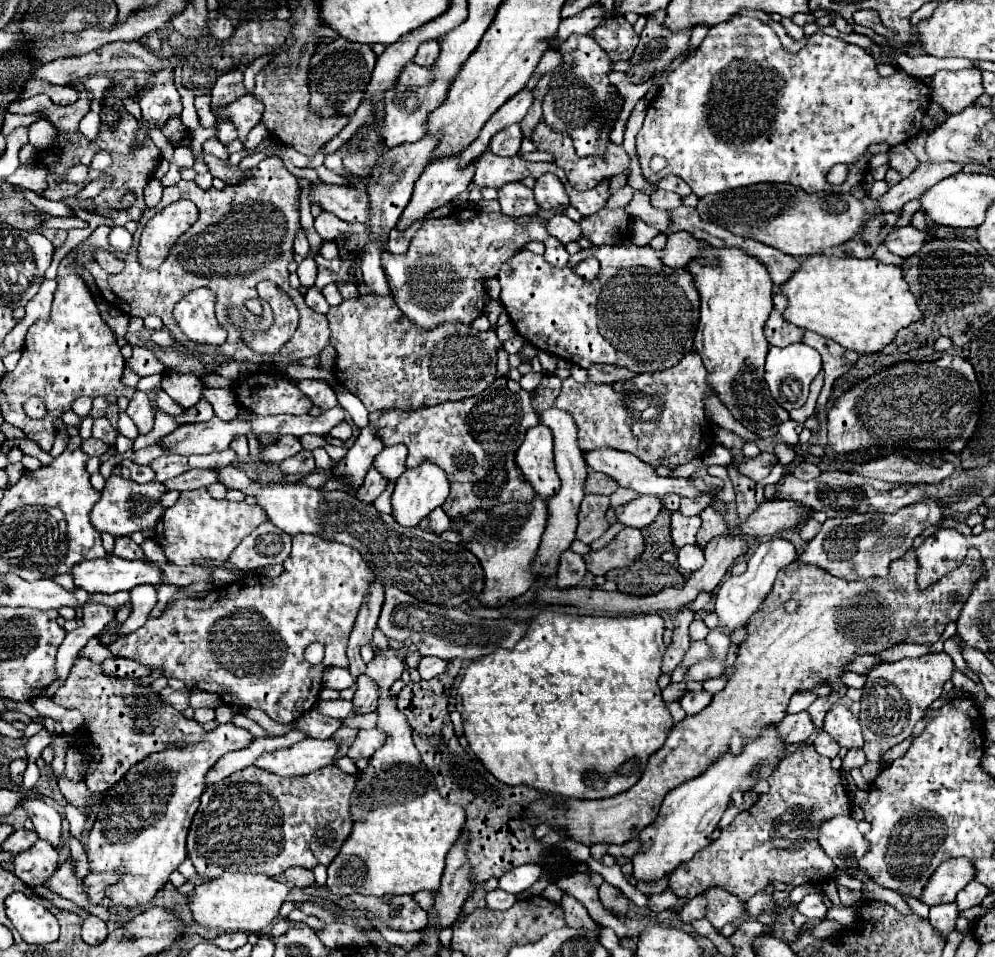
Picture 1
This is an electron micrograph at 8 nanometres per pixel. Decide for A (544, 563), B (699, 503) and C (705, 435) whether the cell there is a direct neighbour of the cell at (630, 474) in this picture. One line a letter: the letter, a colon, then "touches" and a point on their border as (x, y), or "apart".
A: touches (585, 460)
B: touches (693, 496)
C: touches (622, 451)

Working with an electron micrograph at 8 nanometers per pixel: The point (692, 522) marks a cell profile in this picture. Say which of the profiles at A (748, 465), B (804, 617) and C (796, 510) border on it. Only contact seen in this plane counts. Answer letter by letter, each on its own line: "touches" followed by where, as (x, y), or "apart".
A: apart
B: apart
C: apart

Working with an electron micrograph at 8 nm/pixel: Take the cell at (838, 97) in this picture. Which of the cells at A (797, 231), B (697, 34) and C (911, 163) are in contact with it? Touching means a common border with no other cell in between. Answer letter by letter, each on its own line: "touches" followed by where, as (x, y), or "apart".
A: touches (776, 182)
B: touches (703, 39)
C: touches (897, 144)

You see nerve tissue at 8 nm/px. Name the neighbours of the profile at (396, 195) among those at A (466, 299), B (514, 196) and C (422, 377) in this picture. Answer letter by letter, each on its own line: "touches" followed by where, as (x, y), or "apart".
A: touches (385, 272)
B: apart
C: touches (381, 295)

